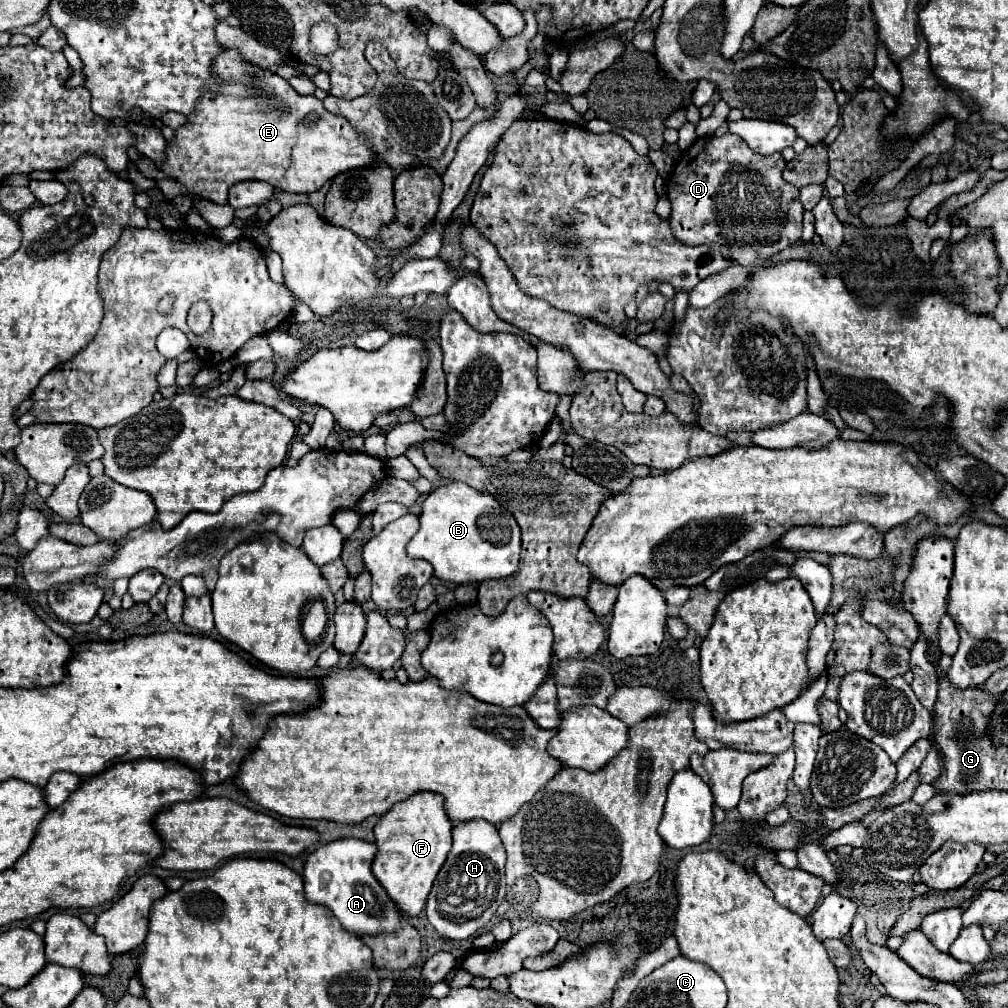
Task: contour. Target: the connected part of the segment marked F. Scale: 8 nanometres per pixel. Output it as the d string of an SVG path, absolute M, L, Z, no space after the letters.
M430 791L416 793L406 801L400 801L376 823L374 835L378 851L374 857L372 871L402 913L418 917L424 909L430 887L452 847L450 829L452 823L444 811L444 797Z

